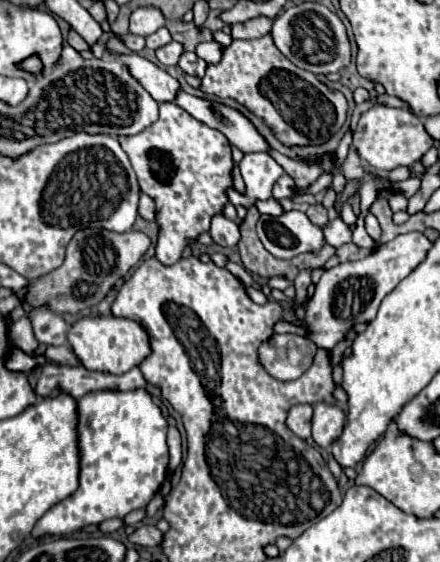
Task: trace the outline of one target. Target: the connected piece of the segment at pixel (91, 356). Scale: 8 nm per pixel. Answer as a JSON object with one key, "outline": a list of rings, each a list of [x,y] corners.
{"outline":[[[85,317],[71,325],[69,329],[69,345],[73,347],[73,353],[77,359],[89,369],[89,371],[101,371],[101,373],[113,373],[123,375],[125,371],[137,367],[145,357],[149,357],[149,335],[145,329],[133,321],[123,317]]]}

